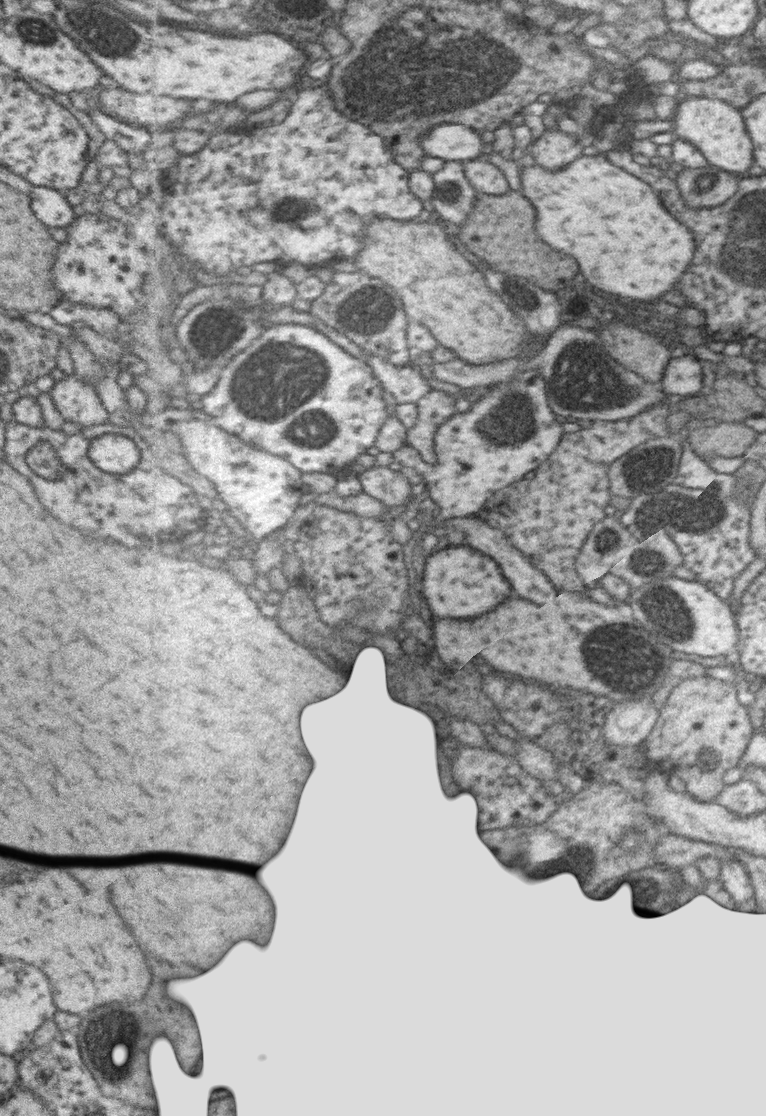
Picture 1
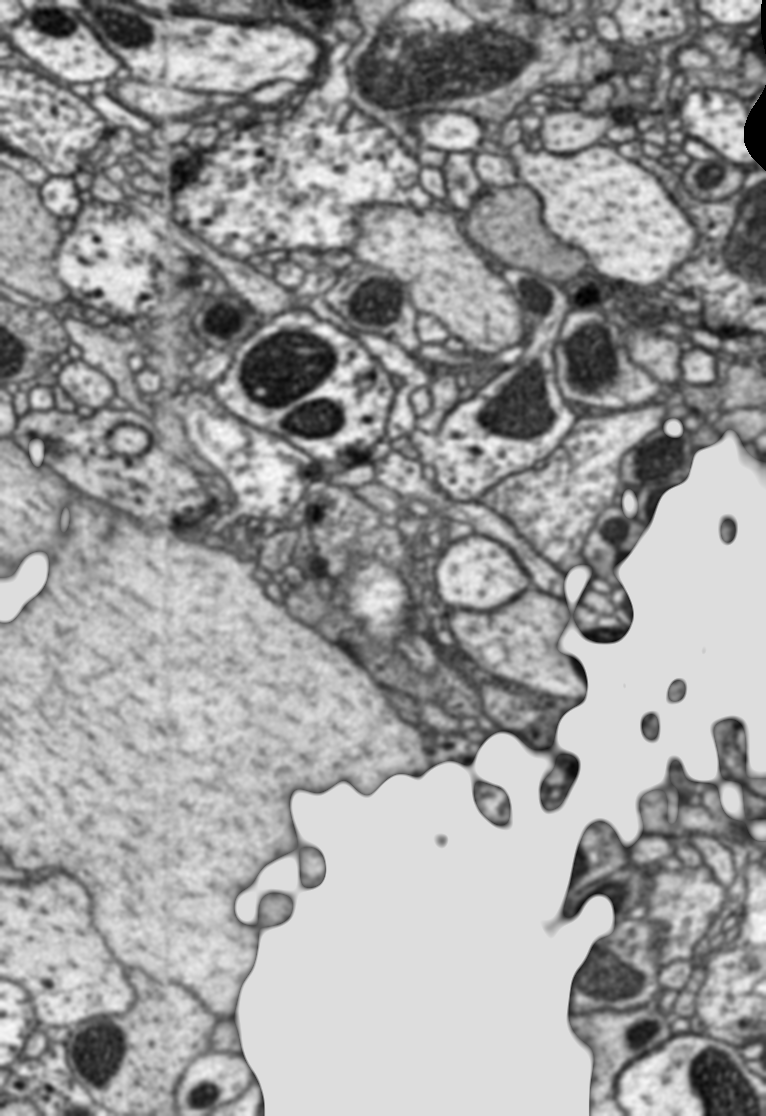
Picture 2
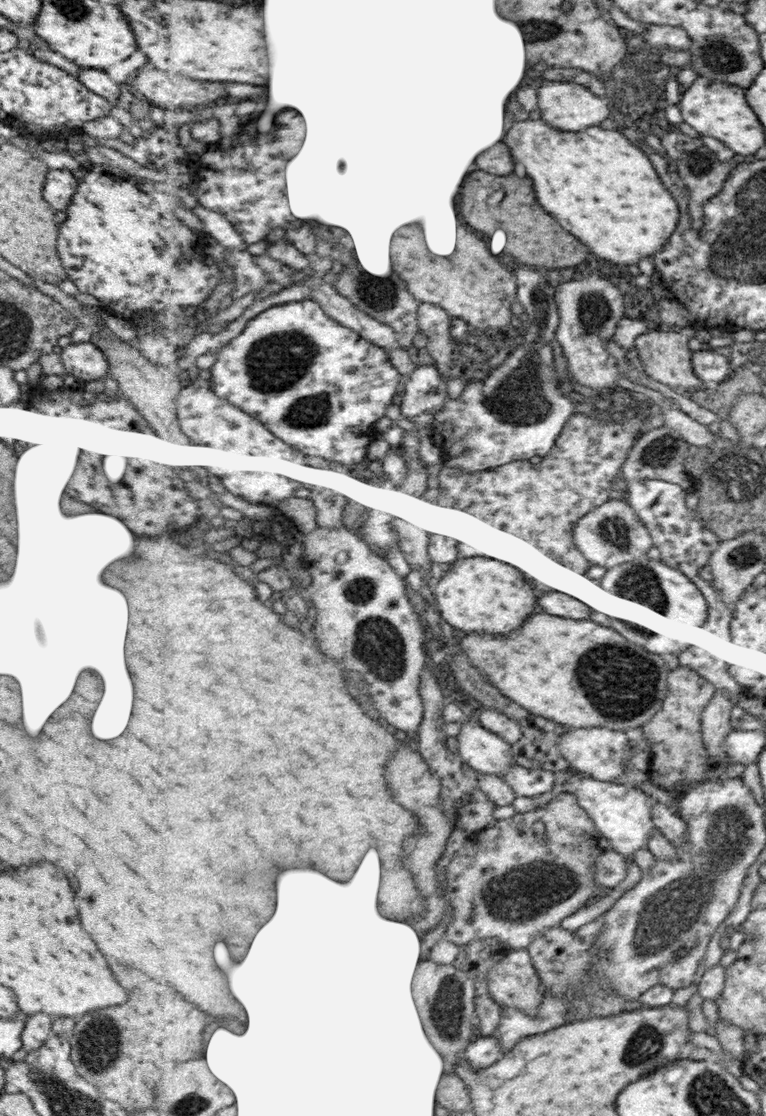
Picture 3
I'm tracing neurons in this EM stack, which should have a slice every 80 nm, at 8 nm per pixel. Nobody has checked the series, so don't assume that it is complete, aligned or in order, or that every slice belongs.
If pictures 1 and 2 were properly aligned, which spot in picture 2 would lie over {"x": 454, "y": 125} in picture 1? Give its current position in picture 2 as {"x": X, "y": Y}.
{"x": 465, "y": 116}

